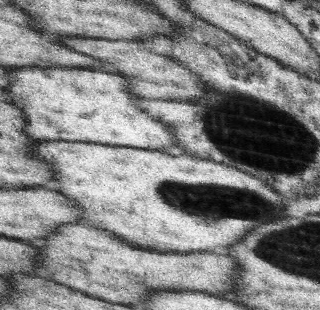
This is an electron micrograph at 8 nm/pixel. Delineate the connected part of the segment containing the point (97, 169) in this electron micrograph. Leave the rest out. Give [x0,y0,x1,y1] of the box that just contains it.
[36,141,287,252]

